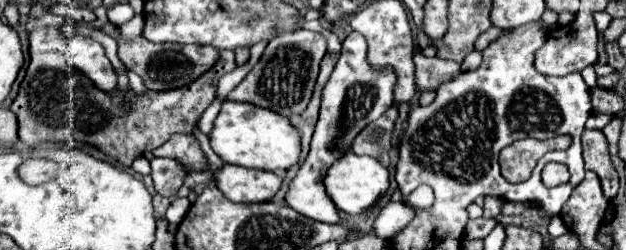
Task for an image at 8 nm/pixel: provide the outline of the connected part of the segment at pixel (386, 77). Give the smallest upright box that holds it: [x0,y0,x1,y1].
[285,32,397,224]

